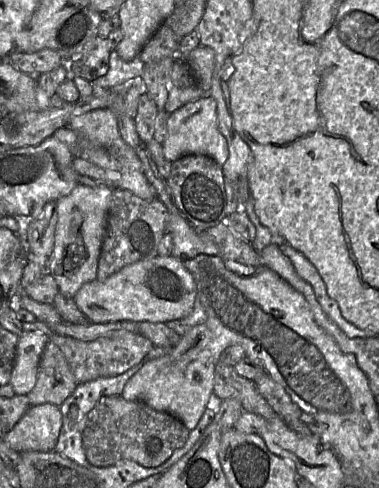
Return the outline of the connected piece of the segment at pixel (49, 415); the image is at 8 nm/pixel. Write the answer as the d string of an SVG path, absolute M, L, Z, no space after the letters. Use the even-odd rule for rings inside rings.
M32 405L18 423L4 433L5 442L19 454L54 450L62 427L60 406Z

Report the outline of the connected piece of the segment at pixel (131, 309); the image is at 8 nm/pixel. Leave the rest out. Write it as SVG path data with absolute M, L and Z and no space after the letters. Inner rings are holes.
M157 255L123 267L104 281L84 284L74 297L87 320L96 323L117 321L169 322L187 316L197 298L197 287L191 273L175 257Z

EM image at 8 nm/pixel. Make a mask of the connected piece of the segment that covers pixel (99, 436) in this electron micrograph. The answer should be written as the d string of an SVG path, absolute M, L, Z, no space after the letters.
M105 396L90 411L83 432L83 445L89 462L97 467L112 466L120 460L131 460L153 468L163 464L175 450L182 447L190 430L174 415L157 411L143 402L128 401L121 396Z

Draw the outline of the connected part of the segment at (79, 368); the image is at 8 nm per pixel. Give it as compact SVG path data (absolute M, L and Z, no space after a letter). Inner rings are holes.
M117 330L92 341L83 341L70 336L53 333L50 336L65 355L78 384L101 377L112 377L124 373L140 363L155 346L137 331Z

